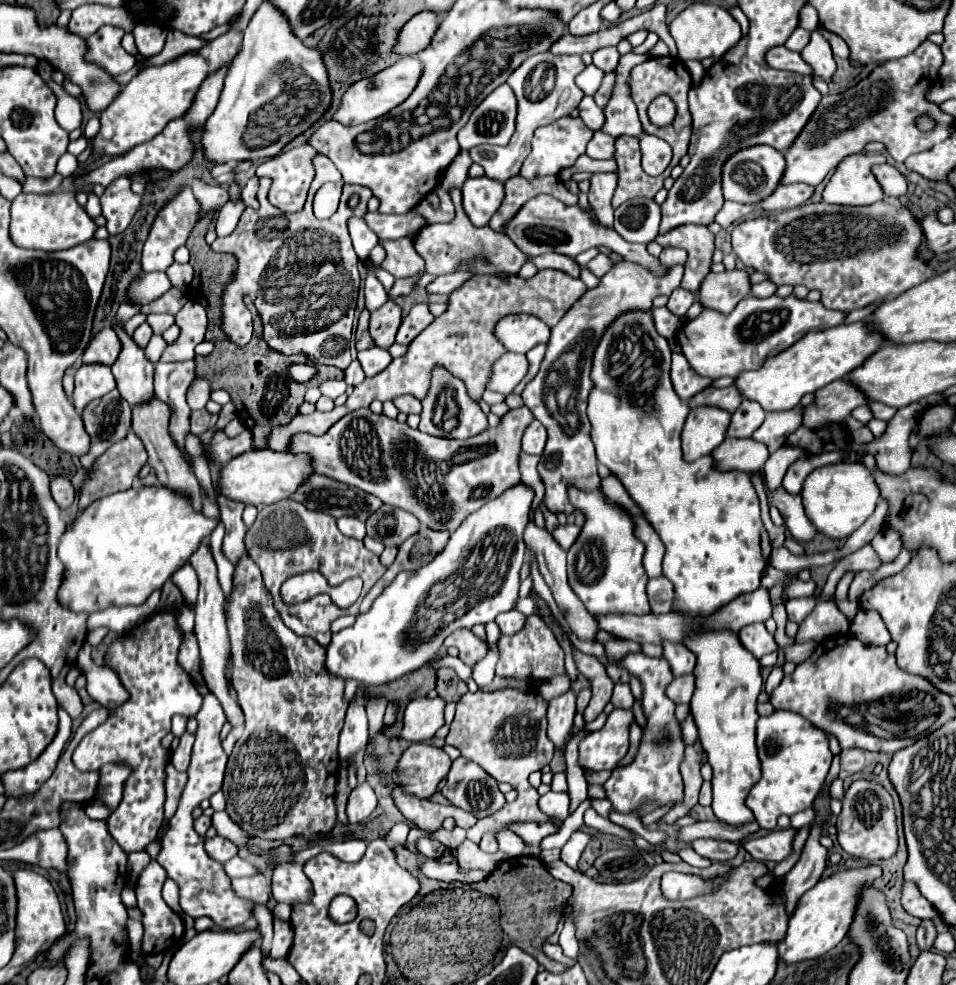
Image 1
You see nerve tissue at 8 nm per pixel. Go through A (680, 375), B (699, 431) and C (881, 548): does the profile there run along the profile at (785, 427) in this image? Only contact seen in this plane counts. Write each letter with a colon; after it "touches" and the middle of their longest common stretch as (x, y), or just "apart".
A: apart
B: apart
C: apart

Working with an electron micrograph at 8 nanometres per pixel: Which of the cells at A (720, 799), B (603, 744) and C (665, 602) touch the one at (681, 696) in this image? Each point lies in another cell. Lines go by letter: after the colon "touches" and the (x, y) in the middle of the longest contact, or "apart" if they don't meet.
A: touches (694, 688)
B: apart
C: apart

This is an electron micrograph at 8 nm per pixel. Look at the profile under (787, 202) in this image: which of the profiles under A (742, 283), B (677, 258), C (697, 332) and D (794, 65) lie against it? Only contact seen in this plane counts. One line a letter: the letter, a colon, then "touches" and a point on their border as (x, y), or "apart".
A: apart
B: apart
C: apart
D: apart

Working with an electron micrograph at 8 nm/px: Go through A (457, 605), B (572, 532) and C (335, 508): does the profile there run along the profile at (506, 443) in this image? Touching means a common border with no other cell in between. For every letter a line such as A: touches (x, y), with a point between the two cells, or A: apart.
A: touches (484, 504)
B: apart
C: touches (351, 486)

